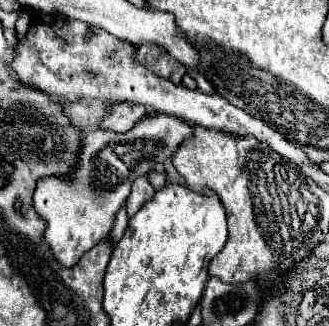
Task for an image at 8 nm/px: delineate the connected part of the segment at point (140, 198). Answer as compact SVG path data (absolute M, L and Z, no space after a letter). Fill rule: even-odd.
M147 175L137 177L137 179L133 181L133 189L131 189L131 195L129 195L127 205L125 205L125 207L127 207L127 217L131 219L147 201L151 201L153 193L155 193L155 189L149 185Z

